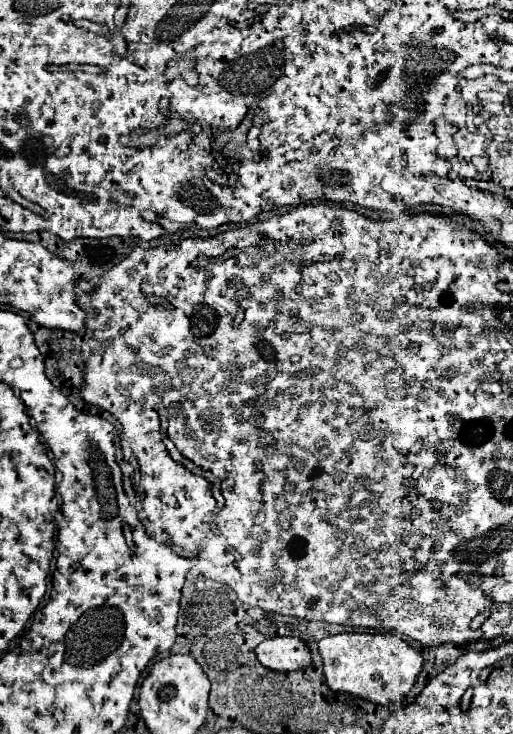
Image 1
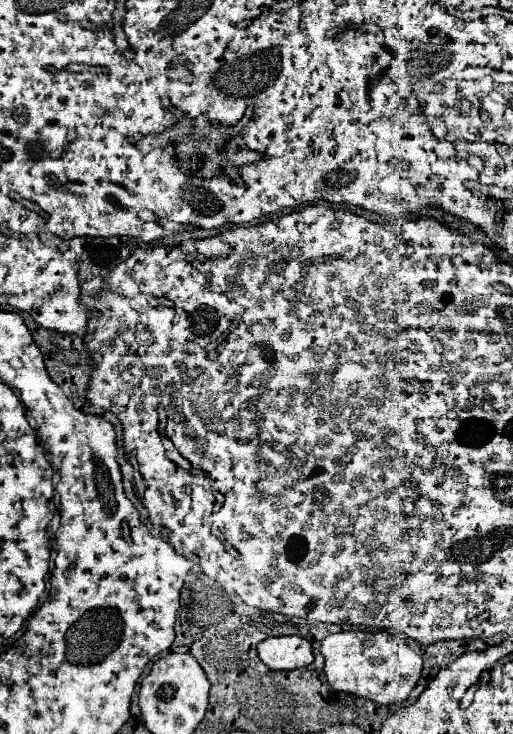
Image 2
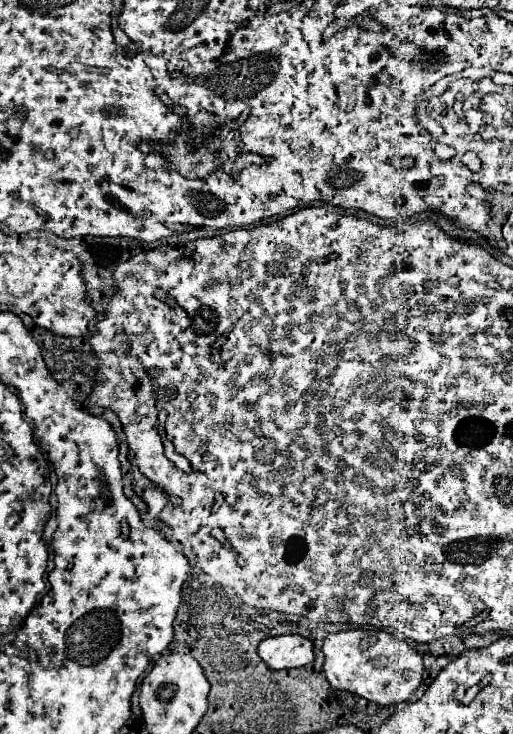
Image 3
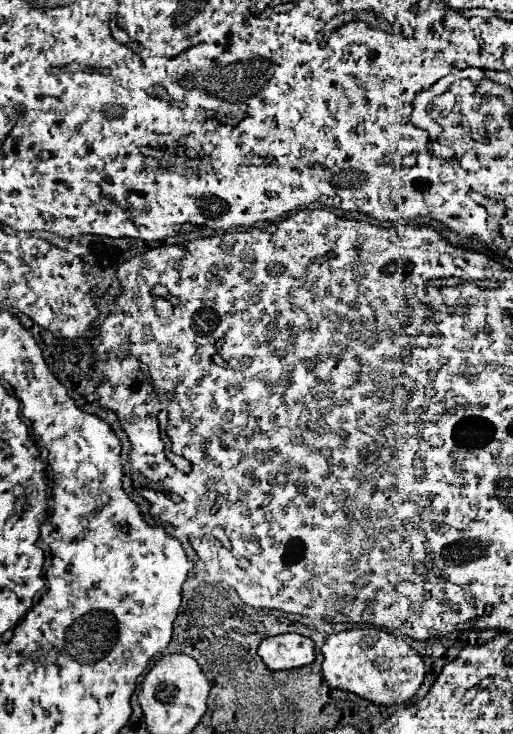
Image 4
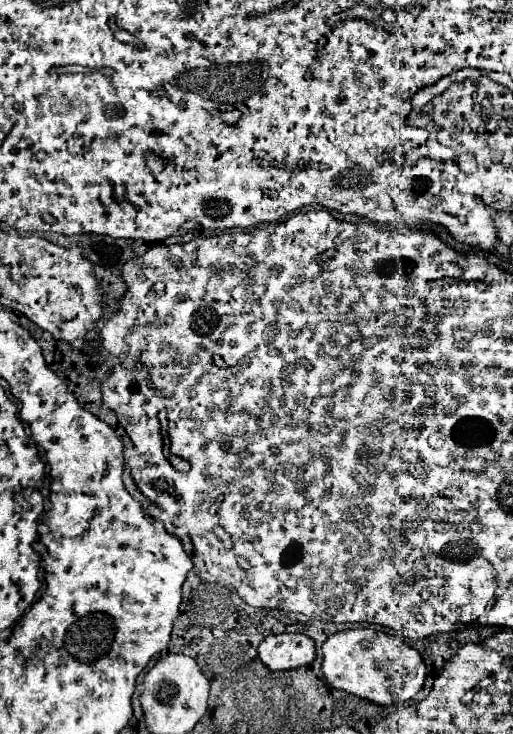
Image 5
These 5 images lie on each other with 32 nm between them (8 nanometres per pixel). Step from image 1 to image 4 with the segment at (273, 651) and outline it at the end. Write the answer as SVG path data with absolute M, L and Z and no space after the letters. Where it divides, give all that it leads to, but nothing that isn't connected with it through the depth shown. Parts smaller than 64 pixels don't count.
M302 634L268 636L258 646L258 656L270 670L290 670L314 662L314 642Z

